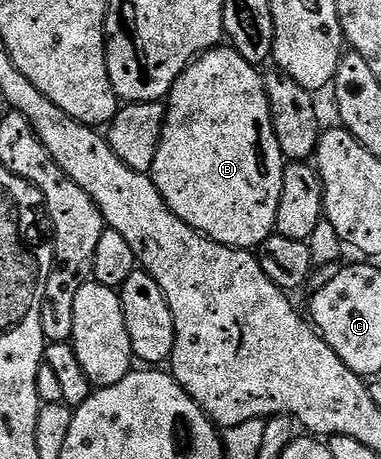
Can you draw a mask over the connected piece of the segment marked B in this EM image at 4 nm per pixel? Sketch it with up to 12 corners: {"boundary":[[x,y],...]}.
{"boundary":[[200,54],[150,176],[219,245],[277,232],[286,158],[261,70]]}

